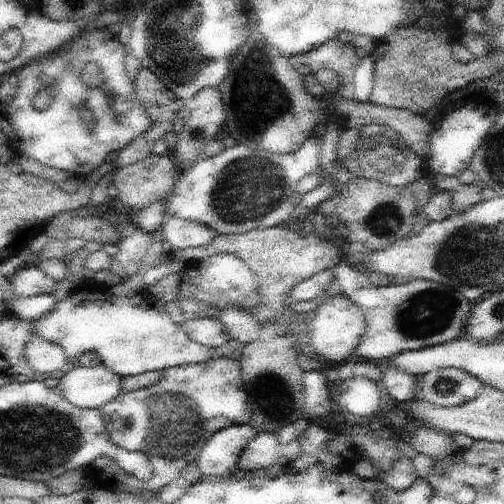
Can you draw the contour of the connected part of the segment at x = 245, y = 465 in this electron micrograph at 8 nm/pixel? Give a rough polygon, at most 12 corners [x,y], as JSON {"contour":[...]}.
{"contour":[[258,433],[242,451],[239,472],[258,472],[282,458],[278,435]]}

